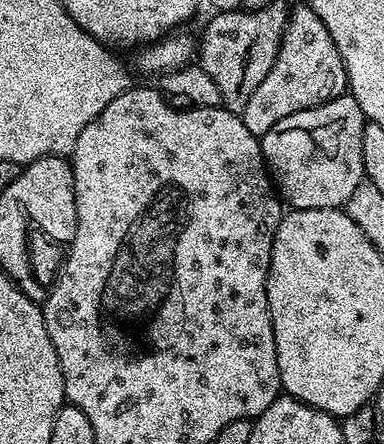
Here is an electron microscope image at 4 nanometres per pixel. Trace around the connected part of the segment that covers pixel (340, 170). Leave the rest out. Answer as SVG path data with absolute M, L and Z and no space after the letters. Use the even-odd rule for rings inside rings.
M351 95L336 97L322 105L295 111L287 119L279 119L259 140L265 167L280 196L286 202L289 200L288 204L295 209L345 206L365 175L363 131L366 124L365 113Z

